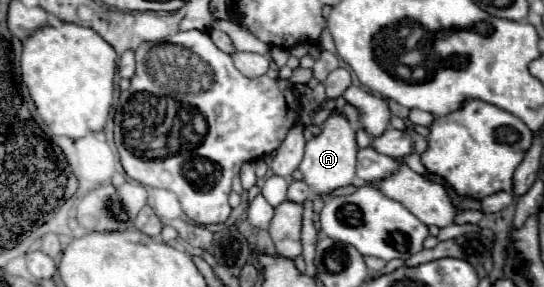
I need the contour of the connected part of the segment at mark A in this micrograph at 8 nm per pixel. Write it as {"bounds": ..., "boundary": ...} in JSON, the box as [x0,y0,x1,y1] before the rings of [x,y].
{"bounds":[298,112,358,196],"boundary":[[[332,112],[326,118],[326,122],[322,124],[322,134],[314,136],[306,144],[306,154],[304,154],[304,160],[302,160],[298,170],[302,172],[304,182],[318,196],[326,196],[326,194],[332,194],[336,188],[344,188],[344,186],[350,186],[356,182],[356,174],[354,174],[356,152],[358,152],[356,132],[350,128],[348,120],[342,114]]]}

